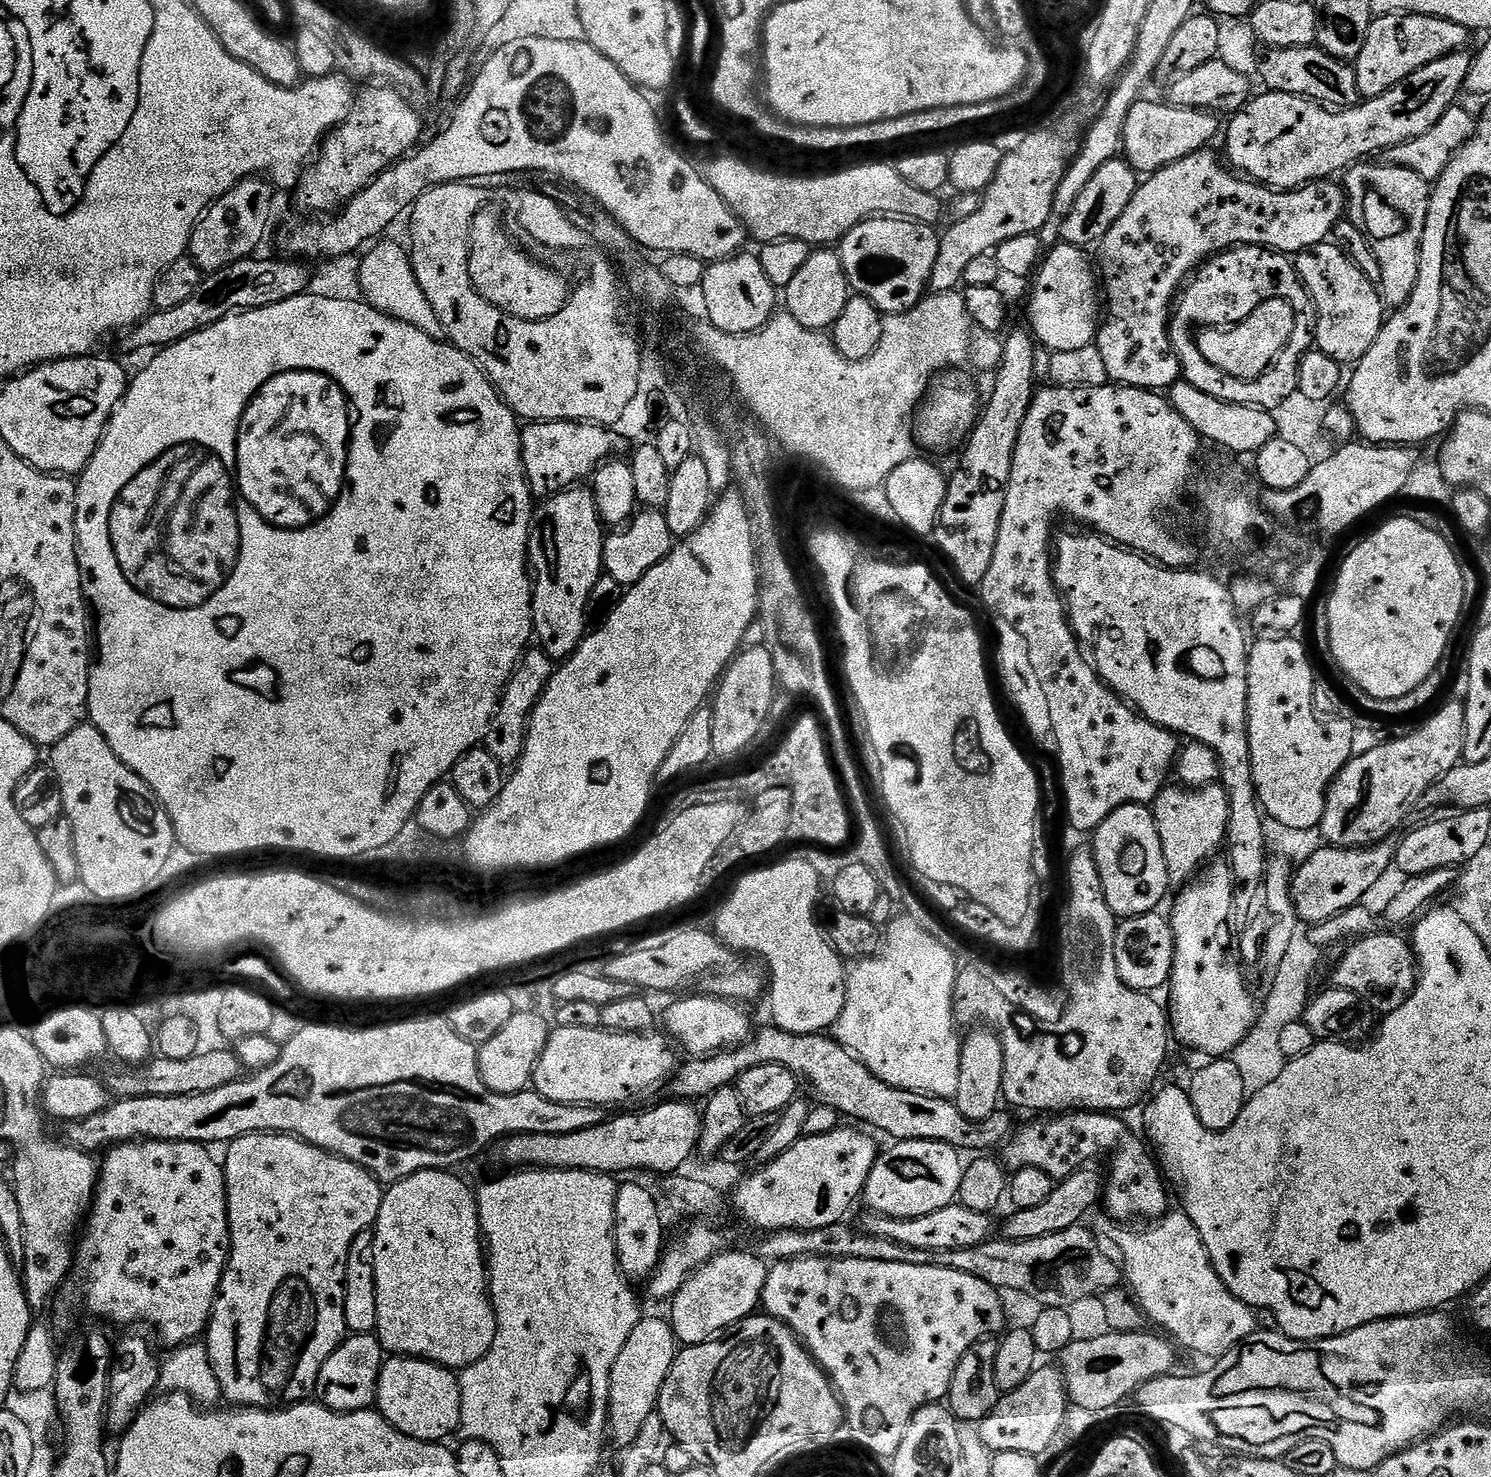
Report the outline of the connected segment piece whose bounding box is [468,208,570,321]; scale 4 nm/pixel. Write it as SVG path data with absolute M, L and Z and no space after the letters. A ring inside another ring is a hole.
M485 208L472 220L468 256L472 285L488 302L512 317L526 321L552 317L566 305L570 295L569 284L567 286L557 271L549 270L525 251L518 248L508 250L509 235L502 227L499 213L491 209Z

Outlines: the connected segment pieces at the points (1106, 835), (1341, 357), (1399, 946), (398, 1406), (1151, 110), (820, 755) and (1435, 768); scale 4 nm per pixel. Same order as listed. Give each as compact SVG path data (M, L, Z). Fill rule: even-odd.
M1127 804L1114 810L1096 827L1092 838L1090 848L1096 857L1102 890L1113 914L1127 918L1157 911L1170 889L1170 881L1151 807Z
M1325 242L1314 246L1313 248L1307 248L1302 253L1299 253L1294 260L1296 266L1296 272L1300 276L1300 281L1304 283L1304 288L1308 291L1308 297L1312 299L1312 304L1316 307L1316 327L1314 329L1314 344L1319 351L1330 354L1330 358L1334 358L1342 366L1354 366L1357 362L1365 356L1370 350L1370 346L1374 346L1374 342L1378 338L1378 334L1382 330L1384 321L1386 319L1386 309L1384 306L1384 300L1380 297L1380 289L1377 285L1370 282L1370 278L1366 278L1366 274L1362 274L1362 270L1358 270L1358 266L1351 260L1346 254L1342 254L1342 250L1338 250L1338 246L1334 246L1330 242Z
M1380 930L1357 939L1349 948L1352 949L1341 958L1336 968L1335 987L1350 990L1360 998L1372 996L1373 1002L1383 1010L1401 1008L1408 1001L1418 979L1418 957L1411 943L1405 937L1403 940Z
M392 1356L385 1359L380 1367L378 1390L376 1391L375 1407L380 1415L390 1422L402 1434L415 1440L425 1442L444 1442L447 1436L456 1436L460 1430L460 1415L462 1414L462 1398L460 1397L460 1377L451 1368L443 1368L429 1360L419 1360L413 1356Z
M1141 98L1134 102L1126 118L1122 152L1137 173L1151 174L1186 158L1186 154L1194 154L1200 148L1209 147L1216 131L1219 128L1221 131L1222 124L1219 122L1210 112L1176 108L1167 102L1155 104L1152 100Z
M806 714L788 732L780 749L767 761L769 768L783 768L782 784L794 798L794 810L790 814L789 837L794 841L805 840L808 844L821 844L821 849L840 848L854 832L854 820L850 815L850 804L845 789L838 779L837 769L830 759L830 748L824 745L825 733L821 725L812 728L817 717ZM832 766L834 769L832 769Z
M1448 704L1441 712L1436 712L1417 732L1409 736L1400 736L1397 740L1388 740L1369 752L1353 755L1348 765L1337 774L1336 781L1328 790L1326 810L1319 831L1333 848L1371 848L1373 844L1382 844L1407 816L1413 815L1420 799L1457 764L1464 755L1464 705Z

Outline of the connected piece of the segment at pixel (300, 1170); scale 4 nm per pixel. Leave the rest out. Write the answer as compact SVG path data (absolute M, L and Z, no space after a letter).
M251 1132L248 1136L231 1141L227 1145L226 1151L228 1153L222 1156L222 1167L224 1169L224 1181L226 1182L226 1194L228 1195L228 1235L230 1237L230 1247L228 1249L228 1266L224 1270L223 1278L220 1279L220 1291L216 1298L216 1304L212 1308L212 1317L208 1319L208 1327L206 1329L206 1343L208 1345L208 1353L210 1354L210 1366L214 1366L214 1378L218 1378L220 1395L229 1405L239 1406L240 1408L280 1410L285 1406L305 1403L315 1393L318 1374L322 1370L326 1358L330 1358L330 1354L334 1354L334 1350L338 1350L340 1343L349 1335L348 1327L346 1326L346 1314L344 1313L346 1262L350 1258L350 1246L354 1242L354 1238L358 1238L358 1234L369 1231L375 1225L378 1218L378 1210L382 1206L385 1189L382 1187L380 1181L376 1177L371 1176L362 1166L358 1166L341 1156L335 1156L333 1152L327 1152L313 1144L307 1144L305 1140L299 1140L296 1136L285 1136L279 1132Z

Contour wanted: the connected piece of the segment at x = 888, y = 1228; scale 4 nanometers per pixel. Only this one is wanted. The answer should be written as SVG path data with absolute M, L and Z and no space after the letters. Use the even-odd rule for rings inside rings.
M957 1202L942 1210L934 1210L934 1214L926 1214L922 1218L910 1218L909 1220L868 1214L864 1224L862 1223L862 1228L871 1236L886 1238L890 1242L898 1242L914 1250L926 1250L935 1254L954 1250L970 1250L974 1246L985 1244L994 1236L992 1219L989 1213L978 1213L977 1210L967 1209L966 1206Z

